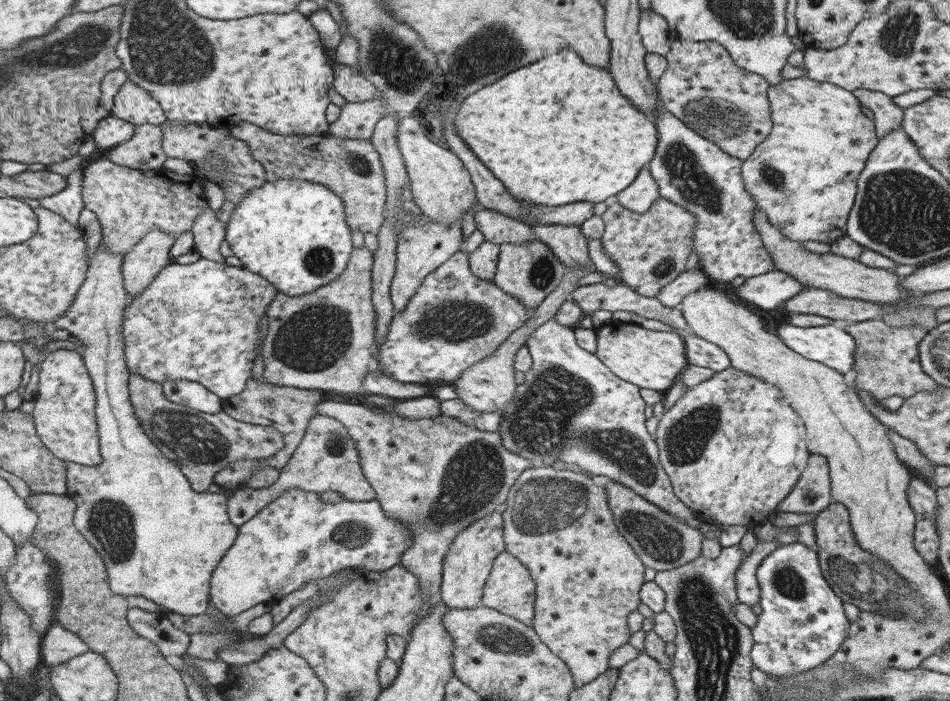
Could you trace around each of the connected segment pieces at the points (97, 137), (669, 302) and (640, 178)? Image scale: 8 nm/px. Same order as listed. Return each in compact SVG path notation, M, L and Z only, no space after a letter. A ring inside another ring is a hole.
M109 114L109 116L98 122L92 133L92 138L95 140L98 150L110 151L120 144L131 140L135 133L135 124Z
M698 265L691 270L685 270L678 275L673 281L659 289L655 299L664 306L678 308L681 300L685 296L706 286L707 275L701 272Z
M643 165L631 184L618 192L614 199L623 207L643 214L659 197L655 179L649 174L648 165Z

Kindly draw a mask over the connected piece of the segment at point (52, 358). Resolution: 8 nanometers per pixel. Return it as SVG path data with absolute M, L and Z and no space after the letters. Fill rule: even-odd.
M57 349L42 363L33 417L42 441L65 462L99 466L103 462L98 431L98 394L94 379L86 368L81 349Z

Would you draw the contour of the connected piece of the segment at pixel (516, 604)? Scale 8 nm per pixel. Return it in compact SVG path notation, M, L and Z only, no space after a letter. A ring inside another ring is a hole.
M505 550L494 558L482 588L480 606L499 611L501 614L506 614L527 626L532 624L532 618L534 617L533 579L523 563Z

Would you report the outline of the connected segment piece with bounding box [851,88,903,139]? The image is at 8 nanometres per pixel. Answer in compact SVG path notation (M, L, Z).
M857 88L851 92L861 106L872 112L876 137L883 138L888 132L900 127L902 110L891 102L891 97L866 88Z

